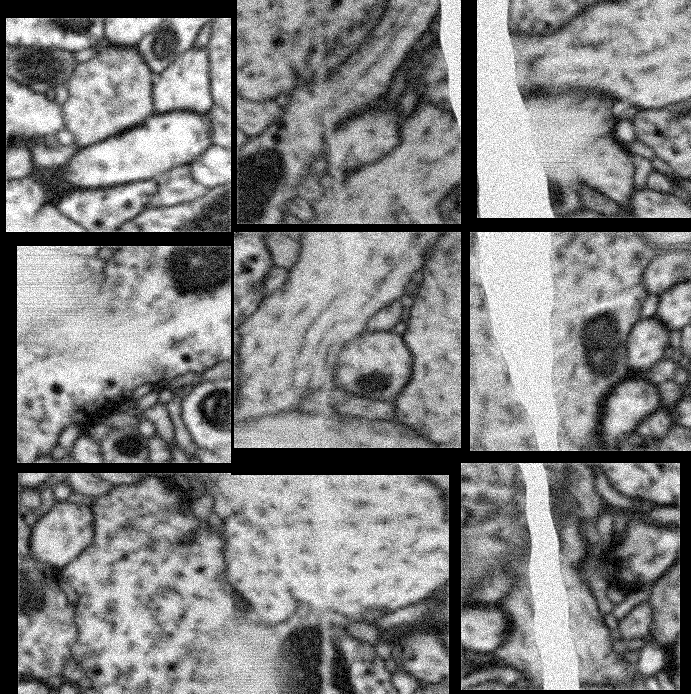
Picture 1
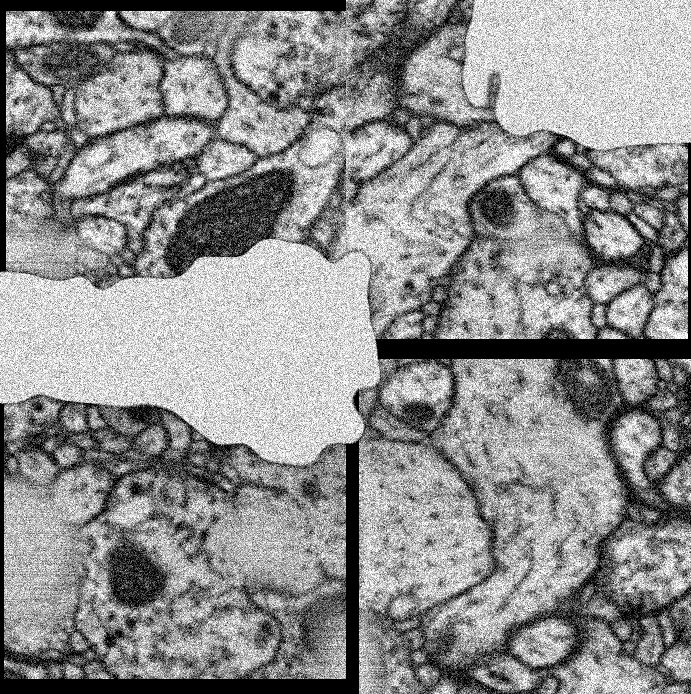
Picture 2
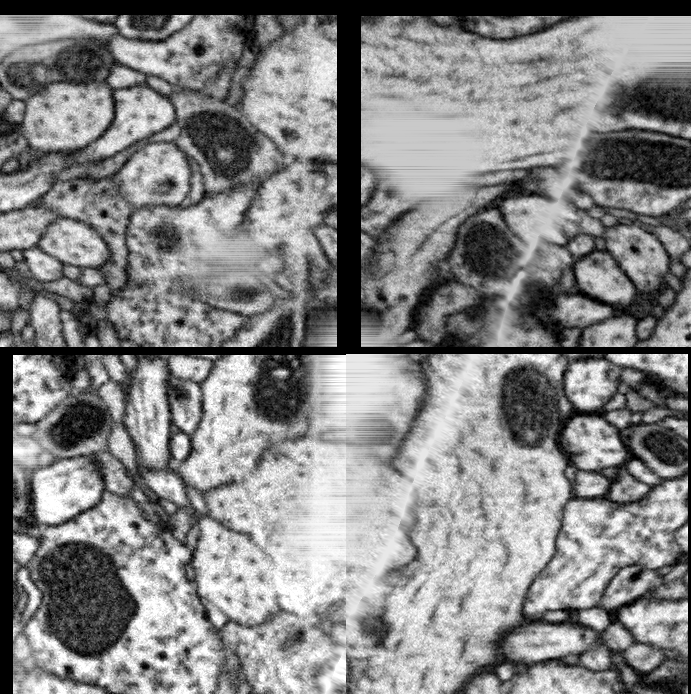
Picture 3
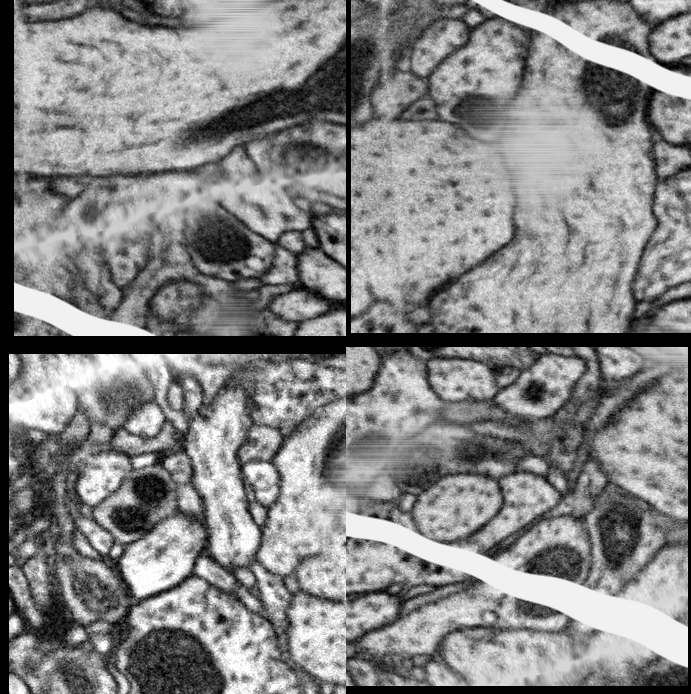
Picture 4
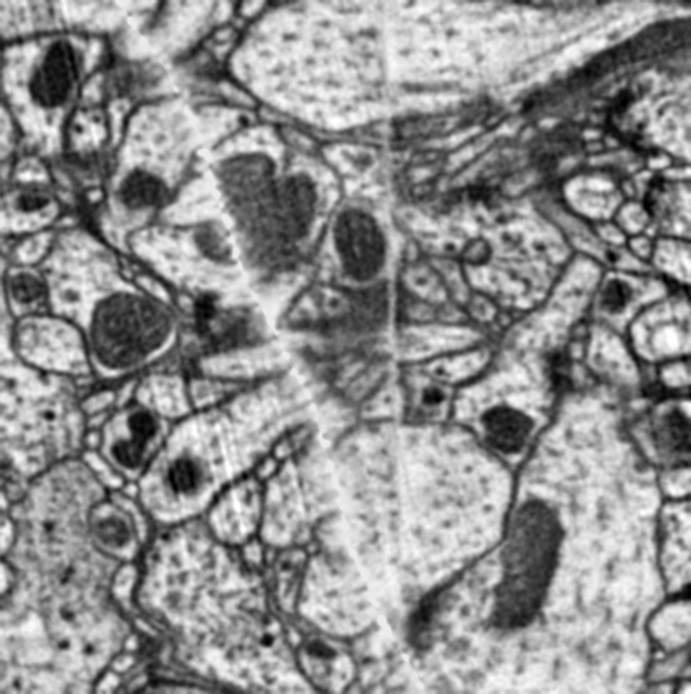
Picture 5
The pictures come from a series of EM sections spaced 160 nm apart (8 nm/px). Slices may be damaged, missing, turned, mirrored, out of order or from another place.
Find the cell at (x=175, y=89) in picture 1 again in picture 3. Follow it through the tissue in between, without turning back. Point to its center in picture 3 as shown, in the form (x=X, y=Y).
(x=139, y=112)

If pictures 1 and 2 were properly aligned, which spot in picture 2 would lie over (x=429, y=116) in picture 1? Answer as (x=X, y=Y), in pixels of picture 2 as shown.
(x=446, y=113)

